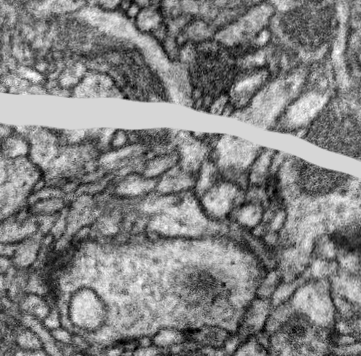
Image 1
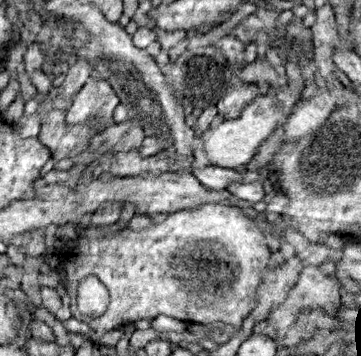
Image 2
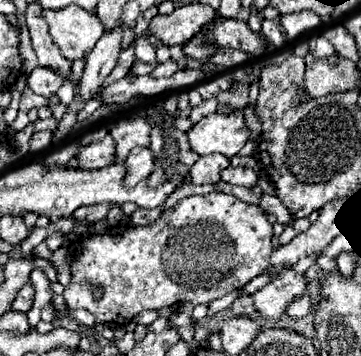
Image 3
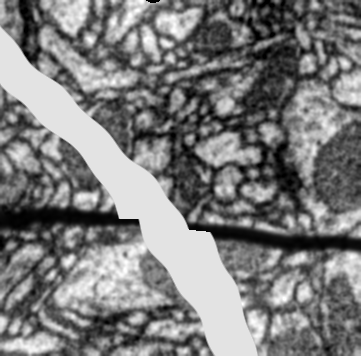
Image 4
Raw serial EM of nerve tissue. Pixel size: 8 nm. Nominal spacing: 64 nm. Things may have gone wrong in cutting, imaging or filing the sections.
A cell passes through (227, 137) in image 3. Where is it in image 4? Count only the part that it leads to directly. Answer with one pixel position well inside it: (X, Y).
(227, 148)

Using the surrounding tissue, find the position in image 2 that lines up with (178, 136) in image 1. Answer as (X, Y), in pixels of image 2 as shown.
(172, 120)

